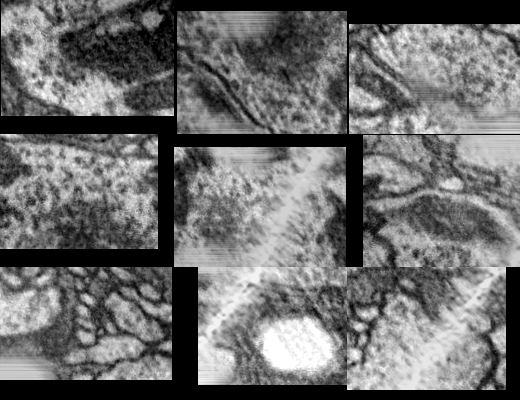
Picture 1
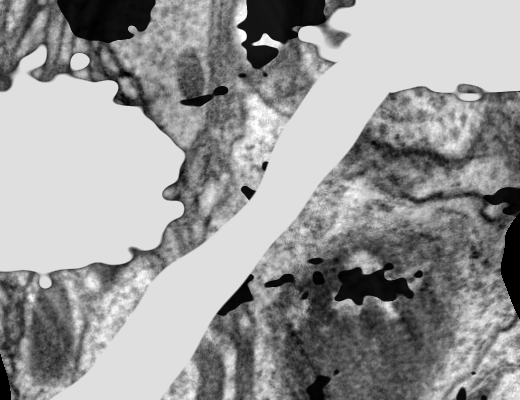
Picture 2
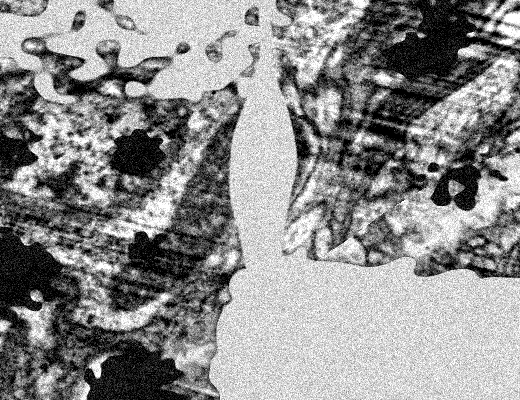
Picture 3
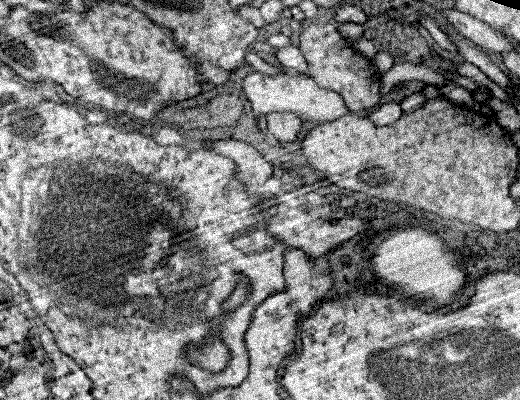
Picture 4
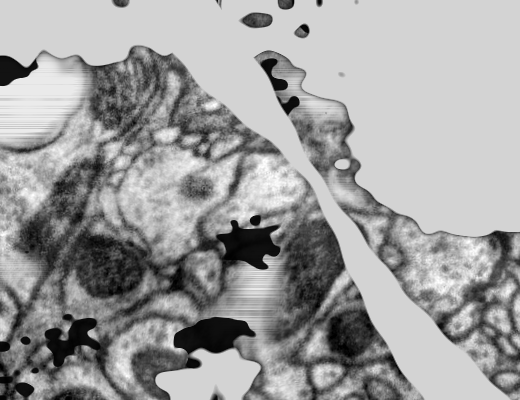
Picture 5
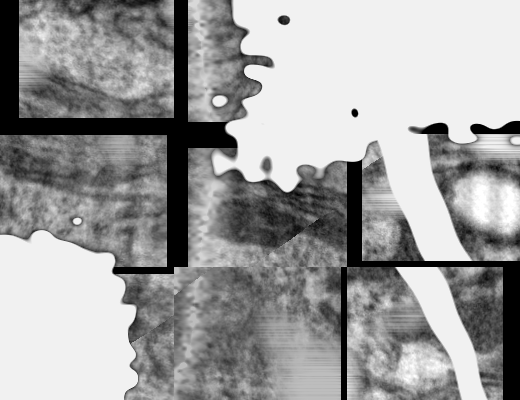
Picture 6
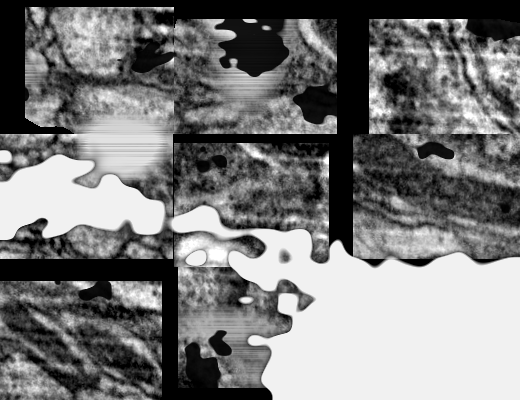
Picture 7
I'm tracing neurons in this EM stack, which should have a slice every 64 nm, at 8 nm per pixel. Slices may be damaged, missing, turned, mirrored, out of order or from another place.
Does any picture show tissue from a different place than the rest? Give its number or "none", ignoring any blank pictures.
5

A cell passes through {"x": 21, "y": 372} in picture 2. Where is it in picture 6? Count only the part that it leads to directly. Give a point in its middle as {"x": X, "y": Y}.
{"x": 113, "y": 59}

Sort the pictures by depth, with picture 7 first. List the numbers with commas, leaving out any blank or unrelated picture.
7, 3, 6, 1, 4, 2

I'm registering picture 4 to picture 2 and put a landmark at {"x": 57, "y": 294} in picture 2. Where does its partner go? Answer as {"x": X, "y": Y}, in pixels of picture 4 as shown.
{"x": 189, "y": 3}

